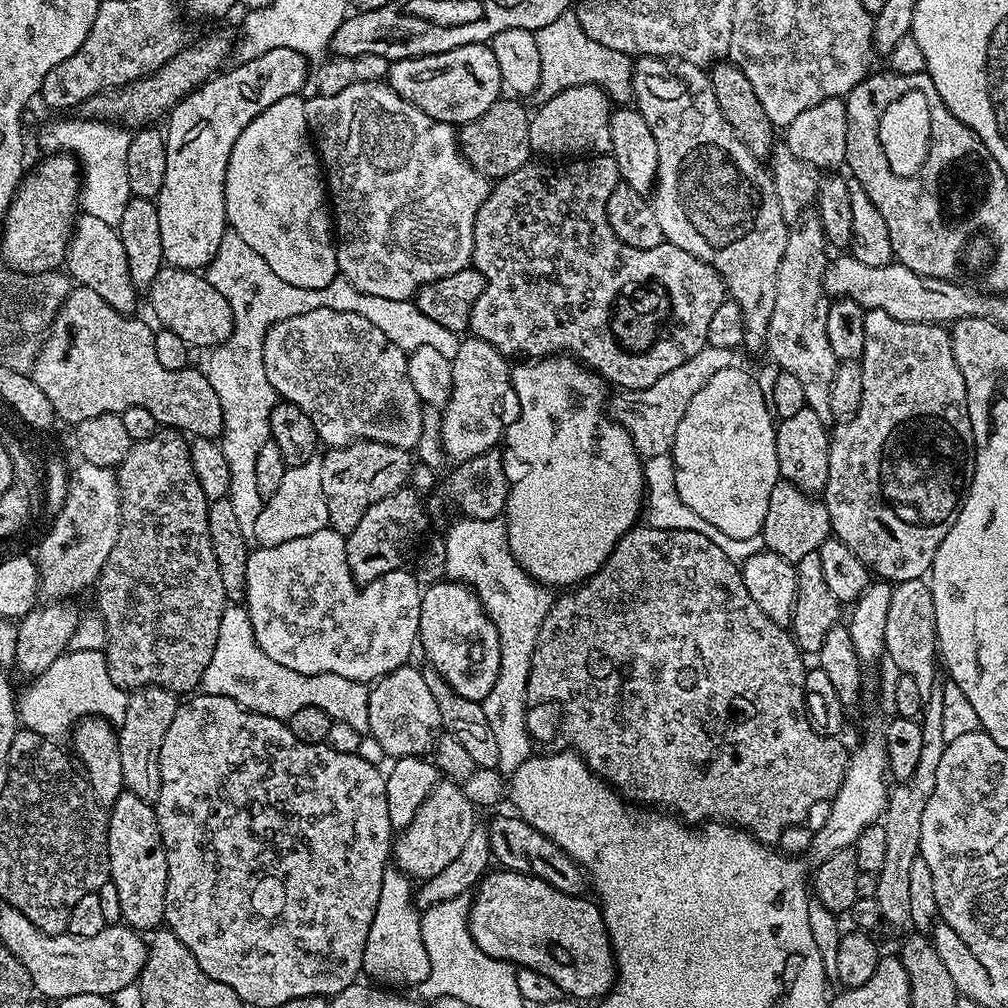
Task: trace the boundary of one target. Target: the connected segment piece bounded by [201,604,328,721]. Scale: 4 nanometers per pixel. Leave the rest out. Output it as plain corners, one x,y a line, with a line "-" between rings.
240,604
225,605
218,643
203,674
201,689
207,695
228,697
254,713
282,721
304,706
317,705
320,710
328,710
328,674
298,674
266,657
254,638
247,609

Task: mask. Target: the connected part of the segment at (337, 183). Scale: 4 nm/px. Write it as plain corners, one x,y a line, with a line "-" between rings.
358,82
358,86
349,86
338,94
322,96
313,95
305,99
308,130
315,143
323,171
326,173
326,187
330,197
330,211
334,221
334,239
336,242
336,257
340,267
339,275
349,280
360,291
366,294
378,294
378,298
391,300
412,300
424,284
430,284
436,279
446,278
456,274
463,268
469,267
474,250
474,218
486,202
490,191
489,177
481,176
472,168
472,164
460,151
458,132
455,127
446,122
438,122
430,118
430,114
422,114
418,106
406,102
386,82

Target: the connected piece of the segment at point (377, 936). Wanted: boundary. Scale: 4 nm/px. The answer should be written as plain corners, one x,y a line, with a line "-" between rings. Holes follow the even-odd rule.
399,869
384,872
382,891
378,898
374,921
363,951
363,973
375,983
392,988
417,987
430,972
429,955
422,940
421,913
414,905
414,886
-
412,884
412,885
411,885

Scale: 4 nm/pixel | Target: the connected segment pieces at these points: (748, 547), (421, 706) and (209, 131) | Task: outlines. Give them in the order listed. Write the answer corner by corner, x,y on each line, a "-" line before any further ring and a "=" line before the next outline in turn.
671,455
666,456
649,456
643,461
644,482
646,485
646,524
650,528
661,528
662,530
694,530
698,534
706,534
714,546
726,554
735,564
743,565
745,560
754,558
754,554
765,551
763,535
754,538
733,538
731,534
725,534
723,530
718,530
706,518
702,518
678,498
678,486
674,482
674,466
672,465
=
405,666
375,681
369,694
369,728
367,735
378,738
385,757
421,756
433,751
441,731
438,702
426,686
426,678
418,667
=
270,50
253,60
237,63
237,68
217,72
189,96
183,96
167,113
166,182
155,197
165,265
204,270
216,257
222,238
229,231
224,187
230,150
234,150
238,134
262,110
274,106
281,98
305,91
304,83
310,80
308,64
309,57
298,54
298,50

